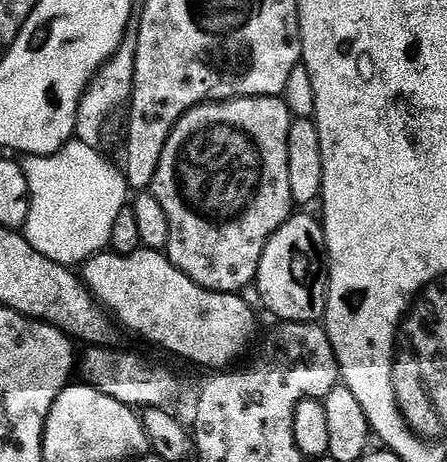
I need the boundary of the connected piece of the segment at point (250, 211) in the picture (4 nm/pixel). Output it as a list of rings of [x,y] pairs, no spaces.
[[[246,96],[240,100],[220,100],[198,104],[179,119],[177,126],[169,134],[169,142],[165,142],[165,150],[161,154],[161,162],[157,166],[153,191],[157,202],[165,209],[169,217],[169,242],[165,255],[172,264],[177,265],[194,284],[201,285],[211,292],[242,293],[246,284],[254,285],[259,274],[261,254],[269,242],[269,238],[287,221],[293,212],[293,201],[289,190],[289,130],[293,117],[289,106],[278,96]]]

